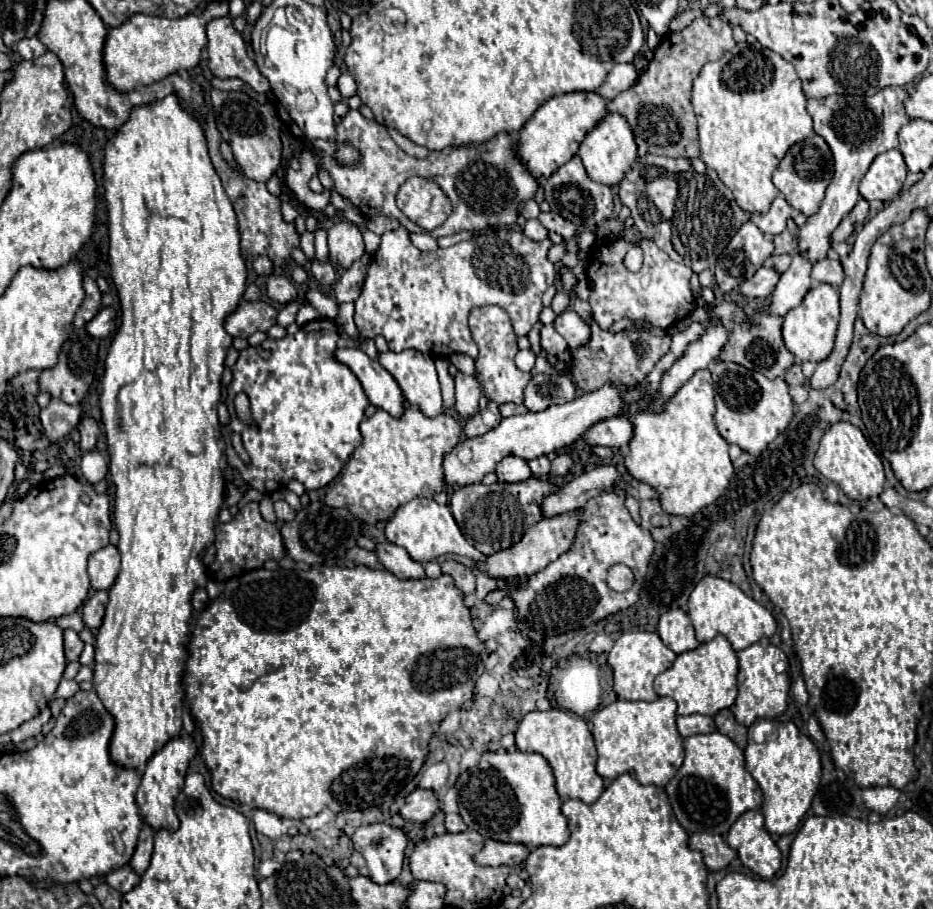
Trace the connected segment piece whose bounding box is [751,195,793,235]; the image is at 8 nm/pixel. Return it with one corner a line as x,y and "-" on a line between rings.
777,195
765,215
753,215
751,221
767,235
779,235
787,227
787,219
791,217
791,205
785,201
783,195

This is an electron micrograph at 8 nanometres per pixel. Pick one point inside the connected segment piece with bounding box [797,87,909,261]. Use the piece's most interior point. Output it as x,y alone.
857,129

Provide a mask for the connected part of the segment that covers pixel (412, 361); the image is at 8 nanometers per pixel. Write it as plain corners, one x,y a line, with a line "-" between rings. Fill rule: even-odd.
420,351
381,353
379,363
395,377
405,399
423,411
427,417
443,413
443,399
437,379
437,369
431,359

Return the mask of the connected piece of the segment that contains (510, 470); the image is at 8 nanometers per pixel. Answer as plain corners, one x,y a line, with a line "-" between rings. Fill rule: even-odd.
513,455
501,459
497,463
495,473
497,473
497,479
501,483
521,483
521,481
525,481
525,479
531,477
531,469
529,469
527,461
517,459

